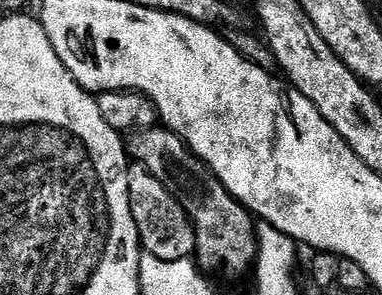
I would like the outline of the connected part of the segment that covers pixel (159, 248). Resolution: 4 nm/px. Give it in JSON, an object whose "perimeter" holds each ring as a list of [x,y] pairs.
{"perimeter":[[[136,164],[129,167],[129,207],[144,253],[164,262],[174,262],[189,258],[196,251],[197,234],[177,197],[167,192],[167,188],[163,188],[163,184],[159,184],[151,172]]]}

